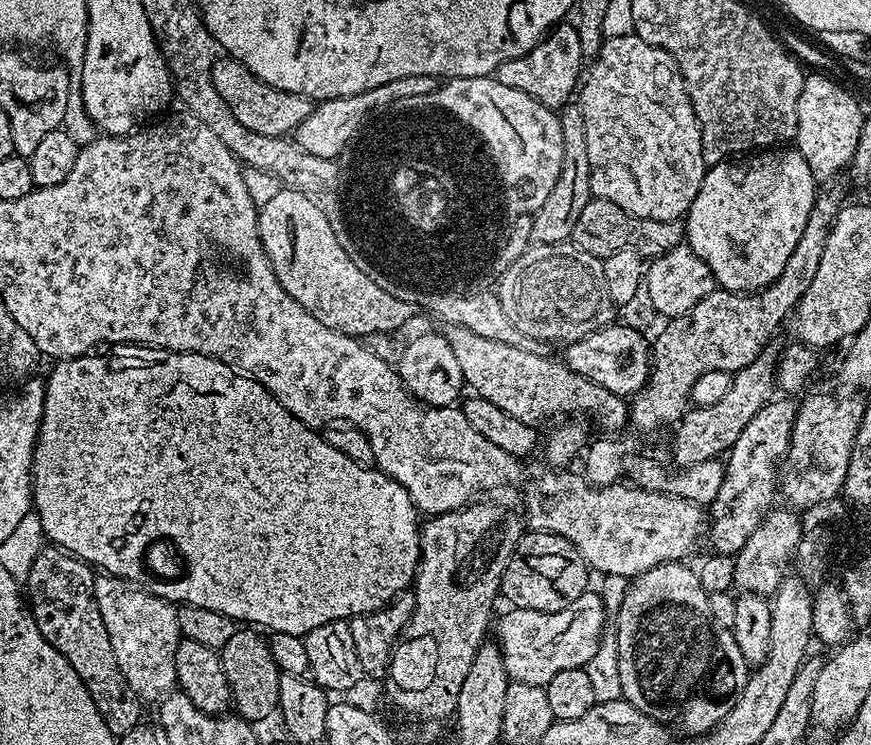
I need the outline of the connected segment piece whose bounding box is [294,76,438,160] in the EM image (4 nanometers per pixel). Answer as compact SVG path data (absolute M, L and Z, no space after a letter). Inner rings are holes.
M411 76L398 78L394 82L386 82L386 86L378 86L374 90L366 90L362 94L354 94L346 98L321 100L313 107L306 122L296 127L294 139L306 154L314 154L318 158L336 160L344 151L344 147L354 138L354 134L364 125L365 117L369 116L378 106L386 106L386 102L398 102L398 98L418 98L418 94L430 94L438 87L437 77Z

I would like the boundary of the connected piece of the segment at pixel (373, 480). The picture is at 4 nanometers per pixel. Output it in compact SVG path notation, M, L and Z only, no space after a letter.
M118 344L101 351L99 354L73 356L70 360L62 360L53 363L53 365L52 373L46 376L44 380L42 422L40 423L40 432L36 436L36 449L32 455L32 506L35 514L41 519L45 537L55 547L63 548L71 556L76 556L101 573L109 576L118 576L120 579L129 582L136 582L139 581L139 576L144 576L146 572L142 561L147 547L163 540L168 541L176 546L183 556L185 570L183 575L178 577L177 580L160 580L156 584L158 586L155 585L154 588L156 595L163 596L165 600L173 601L180 606L193 604L194 606L202 606L206 610L214 610L218 614L229 616L232 620L244 626L255 626L260 630L269 628L268 632L272 634L281 632L282 634L296 635L301 638L318 626L326 626L326 622L334 622L335 620L349 621L353 616L361 616L367 612L377 612L380 608L385 608L400 593L409 591L413 587L416 579L416 567L420 564L420 529L422 520L416 511L410 494L406 494L406 490L401 484L394 482L394 478L390 478L379 468L367 464L359 464L350 458L346 458L346 454L342 454L342 450L330 446L327 439L317 429L309 428L301 420L294 418L294 414L290 414L290 410L286 410L286 406L282 406L278 402L278 398L274 398L269 394L266 386L259 384L254 377L246 376L243 372L236 371L235 368L230 367L226 362L203 356L197 352L170 352L167 348L146 348L143 344Z

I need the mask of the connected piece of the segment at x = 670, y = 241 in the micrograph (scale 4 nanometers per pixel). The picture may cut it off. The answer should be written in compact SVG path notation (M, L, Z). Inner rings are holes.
M593 198L586 202L582 214L578 214L578 222L574 226L570 240L583 252L597 258L603 258L627 248L637 249L641 257L655 258L685 243L686 224L683 219L643 220L622 210L622 206L614 206L614 202Z

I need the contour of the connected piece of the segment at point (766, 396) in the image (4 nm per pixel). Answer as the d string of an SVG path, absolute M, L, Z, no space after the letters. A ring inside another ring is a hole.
M772 350L761 352L760 357L750 366L738 370L730 382L730 391L714 406L705 408L689 407L675 425L676 438L672 442L672 464L689 468L698 462L706 462L723 457L731 449L751 418L774 399L774 373L778 363L777 353Z

